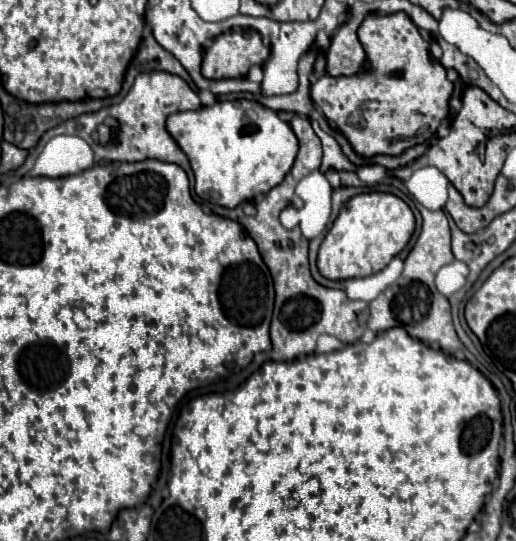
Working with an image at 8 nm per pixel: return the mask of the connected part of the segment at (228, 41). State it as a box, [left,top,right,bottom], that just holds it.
[202,29,270,79]

